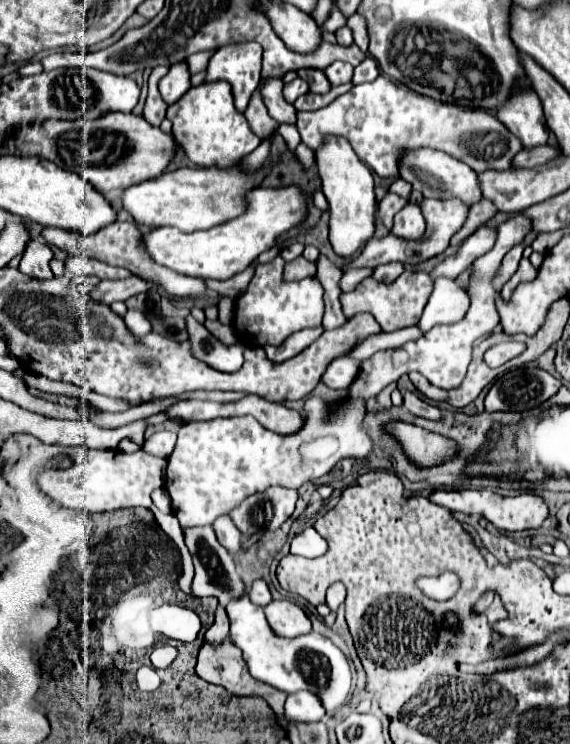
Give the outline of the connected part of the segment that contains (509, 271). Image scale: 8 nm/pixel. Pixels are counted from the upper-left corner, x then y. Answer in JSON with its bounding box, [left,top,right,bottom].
[499,244,525,284]

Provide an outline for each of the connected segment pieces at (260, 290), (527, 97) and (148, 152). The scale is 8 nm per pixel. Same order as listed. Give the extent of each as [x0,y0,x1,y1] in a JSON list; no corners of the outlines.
[[233,256,323,346],[497,92,549,148],[3,112,177,194]]

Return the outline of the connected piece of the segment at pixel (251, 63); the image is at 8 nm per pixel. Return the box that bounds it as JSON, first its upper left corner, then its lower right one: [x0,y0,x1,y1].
[205,42,263,112]

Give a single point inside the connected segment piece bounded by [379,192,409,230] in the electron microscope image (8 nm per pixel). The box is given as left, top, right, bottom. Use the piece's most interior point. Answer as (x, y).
(391, 204)

